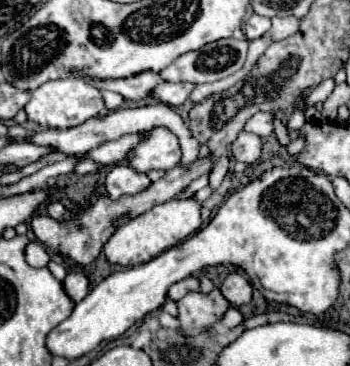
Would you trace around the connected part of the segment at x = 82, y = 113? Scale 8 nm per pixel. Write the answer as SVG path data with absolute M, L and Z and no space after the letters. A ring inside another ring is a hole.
M68 77L68 79L58 79L58 81L48 81L40 85L36 91L30 93L30 101L24 107L28 113L28 119L48 127L48 129L70 129L76 125L82 125L90 117L96 117L106 111L106 103L102 99L102 91L96 89L94 85L78 79L78 77Z

